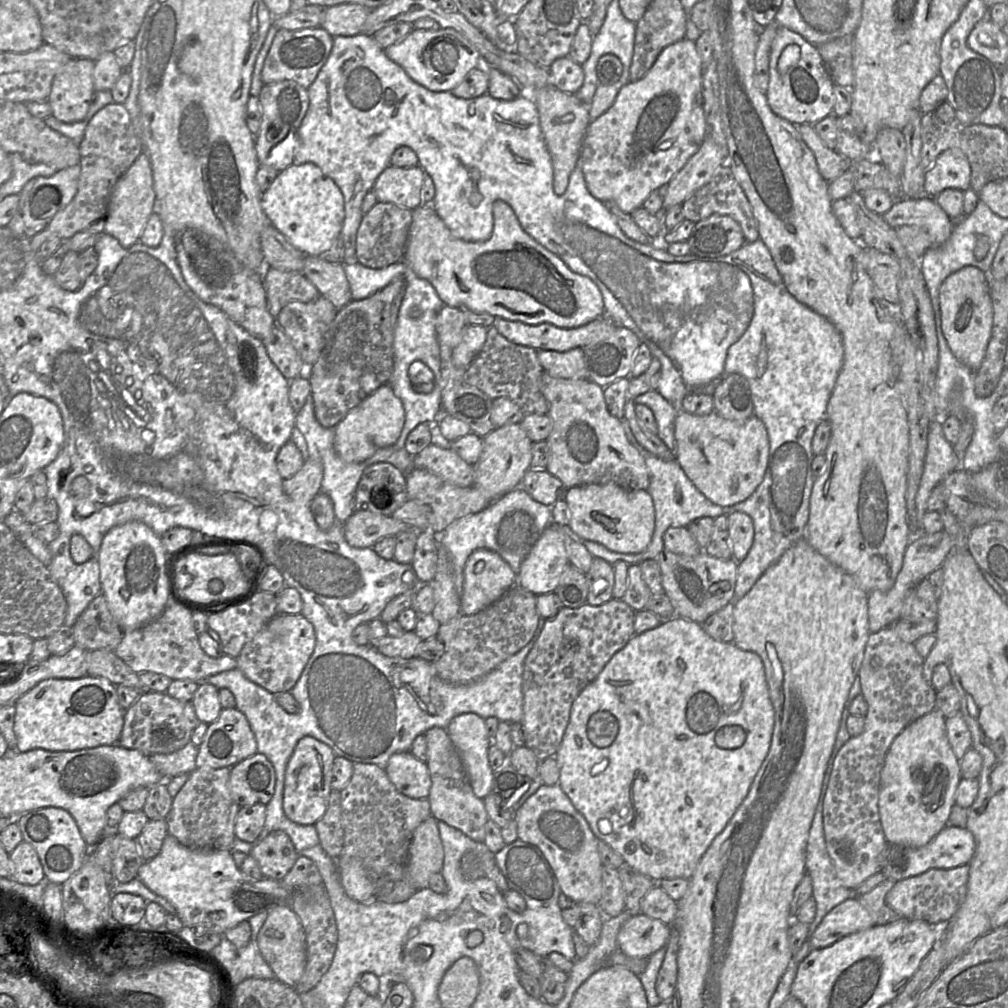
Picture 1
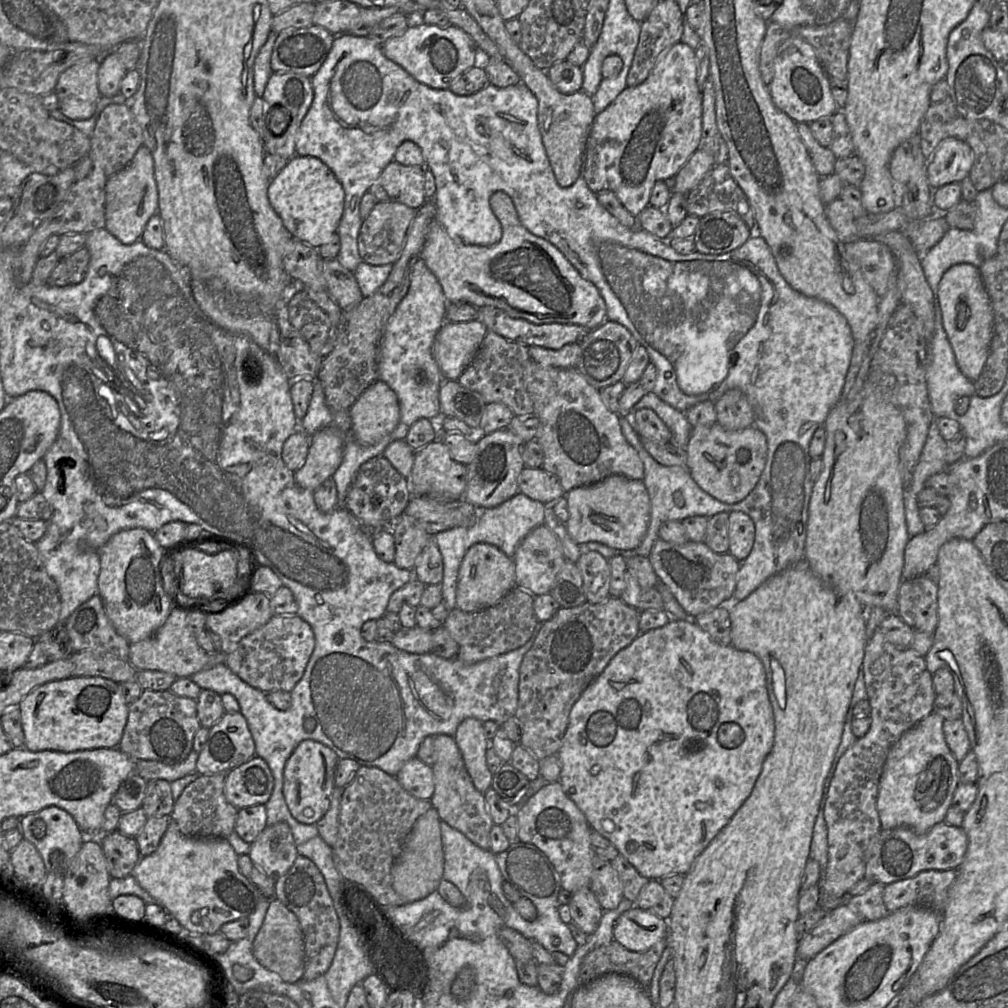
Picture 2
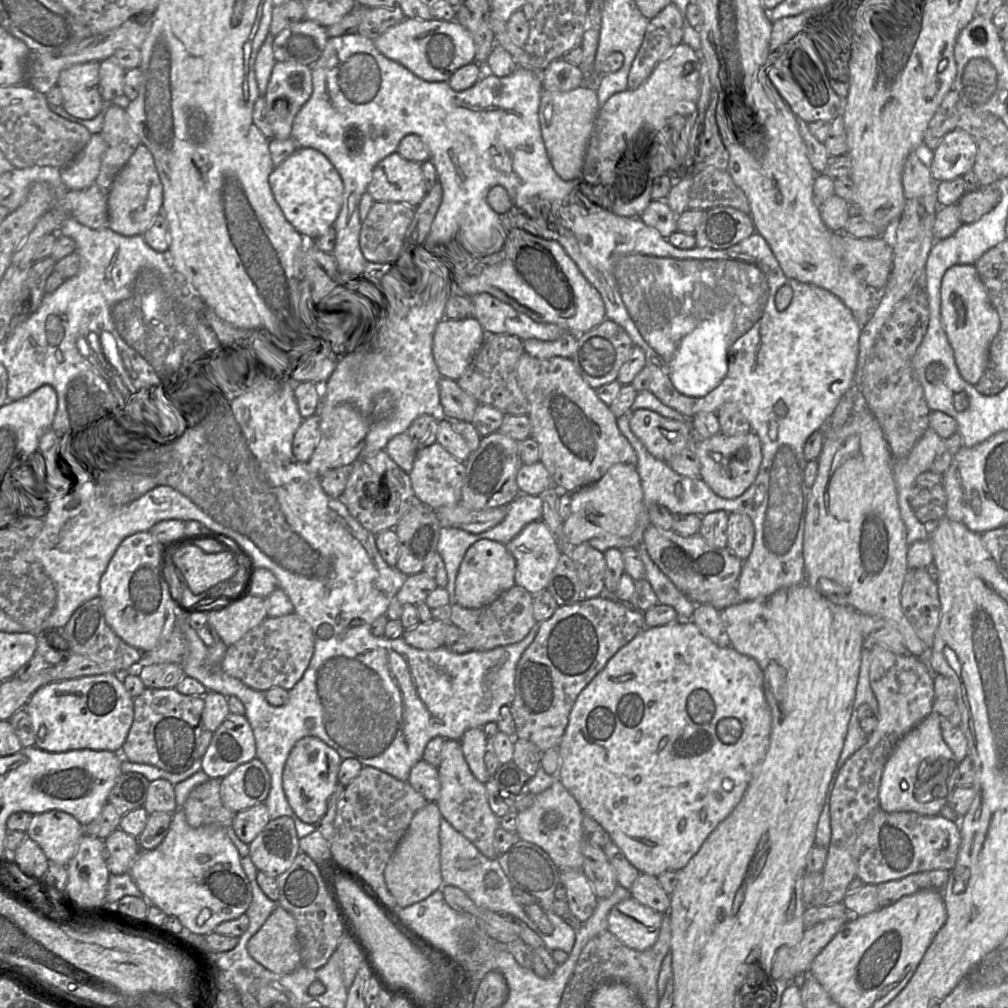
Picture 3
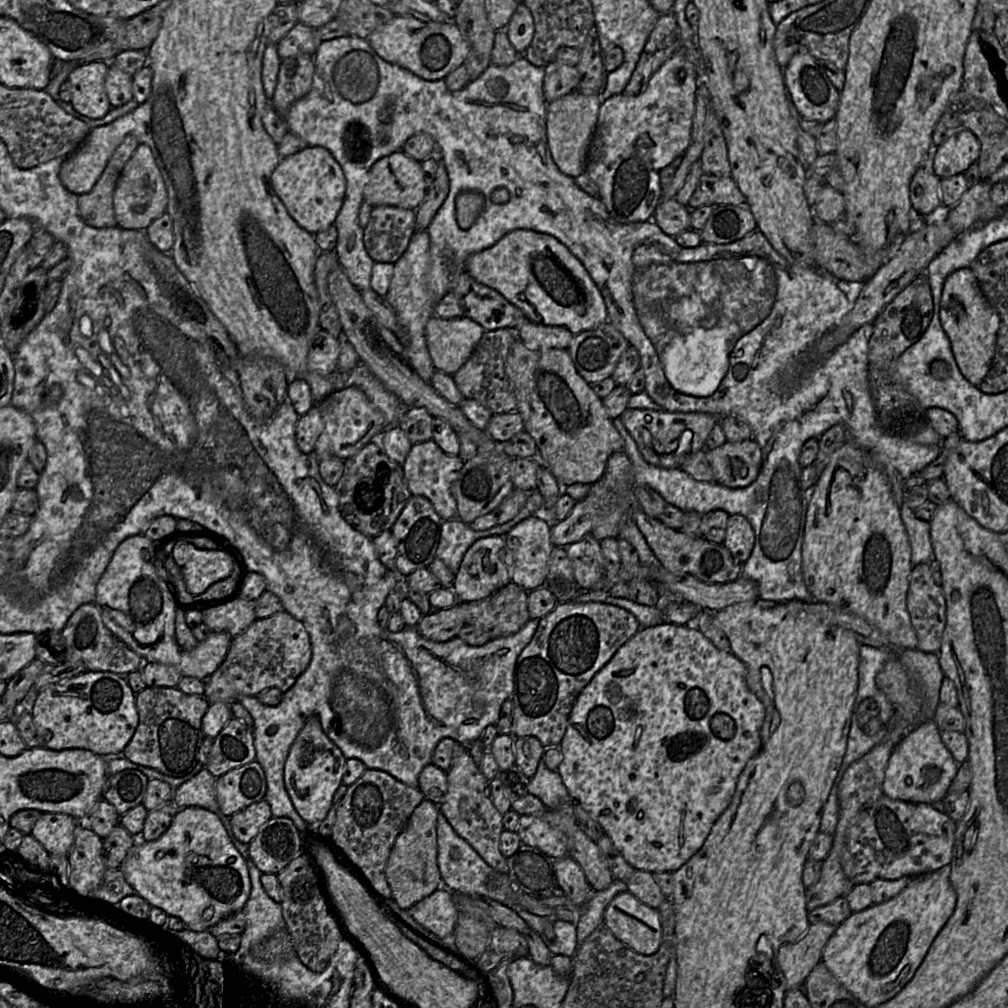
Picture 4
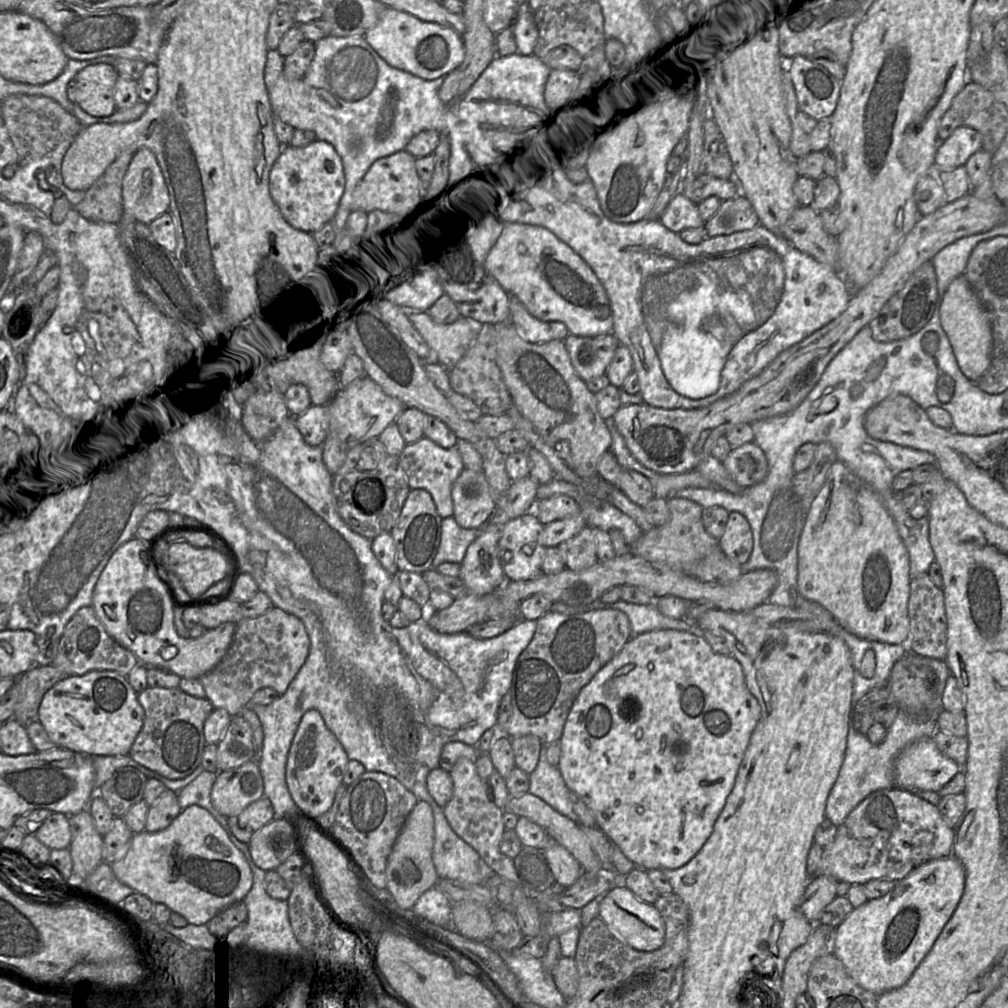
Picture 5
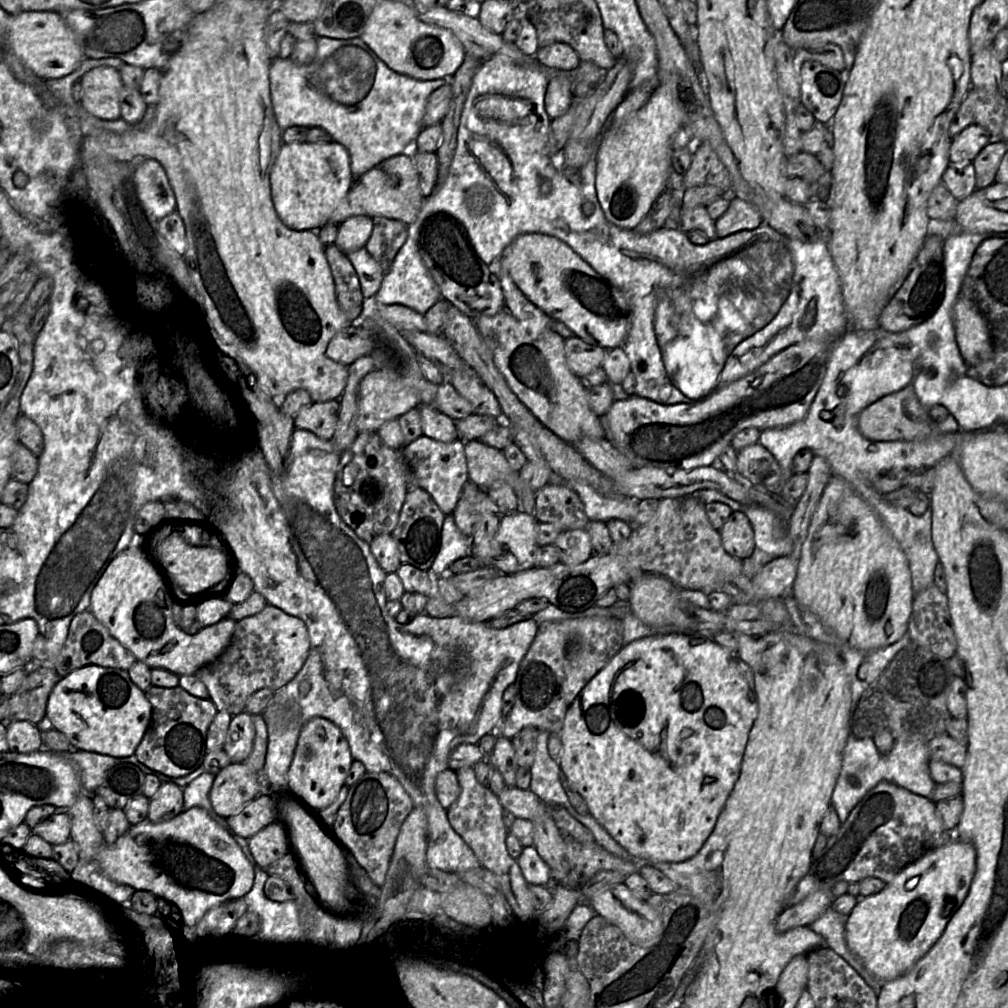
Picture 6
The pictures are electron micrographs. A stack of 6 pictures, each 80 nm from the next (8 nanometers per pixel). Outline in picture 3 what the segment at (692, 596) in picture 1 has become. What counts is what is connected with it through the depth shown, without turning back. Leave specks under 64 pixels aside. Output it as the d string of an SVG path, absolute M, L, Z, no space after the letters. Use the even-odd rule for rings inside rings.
M653 524L645 530L643 544L654 563L687 598L692 591L717 591L736 587L744 562L728 547L719 549L711 546L699 533L683 537L673 530L665 531Z

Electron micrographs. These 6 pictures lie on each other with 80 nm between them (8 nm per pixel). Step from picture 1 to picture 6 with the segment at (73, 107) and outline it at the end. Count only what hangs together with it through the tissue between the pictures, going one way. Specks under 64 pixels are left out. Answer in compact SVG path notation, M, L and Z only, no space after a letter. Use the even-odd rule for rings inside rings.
M99 66L80 79L83 93L80 106L104 120L121 118L120 94L124 87L120 71L112 66Z

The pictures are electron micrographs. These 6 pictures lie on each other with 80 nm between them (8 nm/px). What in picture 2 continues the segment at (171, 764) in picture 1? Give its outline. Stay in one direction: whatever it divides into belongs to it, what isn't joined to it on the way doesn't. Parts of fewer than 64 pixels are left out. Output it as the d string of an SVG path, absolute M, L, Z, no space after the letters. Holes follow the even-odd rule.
M192 750L187 758L179 764L166 765L153 760L135 760L135 771L146 782L166 780L169 783L196 771L199 753Z

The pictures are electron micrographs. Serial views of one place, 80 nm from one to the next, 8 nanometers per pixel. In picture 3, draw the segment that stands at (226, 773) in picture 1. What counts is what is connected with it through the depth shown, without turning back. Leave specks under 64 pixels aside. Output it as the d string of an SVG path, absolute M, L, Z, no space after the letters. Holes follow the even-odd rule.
M212 778L195 787L189 793L182 807L189 826L192 828L198 828L205 825L218 825L223 828L232 826L236 813L230 811L223 805L220 798L220 784L221 778Z

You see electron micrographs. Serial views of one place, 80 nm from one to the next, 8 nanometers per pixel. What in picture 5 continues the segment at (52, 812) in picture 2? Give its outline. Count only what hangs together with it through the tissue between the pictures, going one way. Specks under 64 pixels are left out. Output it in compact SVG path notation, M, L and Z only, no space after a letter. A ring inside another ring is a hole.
M51 813L34 836L50 850L68 848L71 841L69 817L62 813Z

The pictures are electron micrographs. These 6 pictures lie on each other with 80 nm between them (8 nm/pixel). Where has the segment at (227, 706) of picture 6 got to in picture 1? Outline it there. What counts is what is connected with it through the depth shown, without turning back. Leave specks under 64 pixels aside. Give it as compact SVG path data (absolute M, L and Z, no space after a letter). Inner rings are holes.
M277 614L263 629L244 645L236 657L237 668L253 683L261 686L272 694L290 692L297 683L301 673L312 655L316 643L313 625L301 614Z

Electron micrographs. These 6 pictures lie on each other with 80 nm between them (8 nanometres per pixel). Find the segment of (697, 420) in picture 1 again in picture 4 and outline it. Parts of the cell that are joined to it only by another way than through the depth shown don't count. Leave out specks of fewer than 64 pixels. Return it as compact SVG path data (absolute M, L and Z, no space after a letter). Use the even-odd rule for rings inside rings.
M753 439L742 442L726 441L723 445L705 450L716 483L728 488L745 488L752 484L758 477L762 467L762 452L758 443Z

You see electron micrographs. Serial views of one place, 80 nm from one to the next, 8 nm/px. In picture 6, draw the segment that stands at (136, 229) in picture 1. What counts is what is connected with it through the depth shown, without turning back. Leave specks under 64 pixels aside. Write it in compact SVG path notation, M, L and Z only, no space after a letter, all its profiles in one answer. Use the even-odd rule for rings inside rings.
M143 159L135 166L133 183L141 206L155 219L176 210L175 194L167 174L155 159Z

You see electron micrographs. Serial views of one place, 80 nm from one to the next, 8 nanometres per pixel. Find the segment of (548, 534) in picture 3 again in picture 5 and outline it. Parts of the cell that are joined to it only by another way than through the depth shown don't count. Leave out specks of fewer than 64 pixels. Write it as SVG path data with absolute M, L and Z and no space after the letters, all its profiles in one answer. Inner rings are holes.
M528 511L501 527L498 556L502 550L512 552L512 559L503 565L507 580L525 581L542 574L546 547L540 543L544 525Z

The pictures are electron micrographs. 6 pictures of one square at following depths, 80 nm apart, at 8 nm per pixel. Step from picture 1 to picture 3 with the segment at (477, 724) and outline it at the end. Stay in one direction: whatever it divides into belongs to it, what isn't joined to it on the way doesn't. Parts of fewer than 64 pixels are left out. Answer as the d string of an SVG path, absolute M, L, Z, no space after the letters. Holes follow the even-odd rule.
M471 728L467 730L461 740L464 757L473 775L483 784L486 784L491 776L484 762L485 753L490 748L490 743L485 737L482 728Z

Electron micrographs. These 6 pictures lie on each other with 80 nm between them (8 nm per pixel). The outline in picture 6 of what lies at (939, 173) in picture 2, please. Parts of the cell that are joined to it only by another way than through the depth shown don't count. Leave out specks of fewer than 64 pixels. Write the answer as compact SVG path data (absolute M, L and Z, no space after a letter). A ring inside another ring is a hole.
M977 124L967 126L952 138L949 150L950 164L972 162L989 142L991 136L988 130Z

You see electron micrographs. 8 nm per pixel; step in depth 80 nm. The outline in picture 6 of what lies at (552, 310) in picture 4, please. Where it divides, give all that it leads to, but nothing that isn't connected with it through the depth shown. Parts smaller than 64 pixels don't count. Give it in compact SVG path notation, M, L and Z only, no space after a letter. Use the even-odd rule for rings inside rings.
M541 233L522 234L503 250L499 262L527 299L564 323L573 336L606 350L623 345L631 322L624 295L563 241Z

